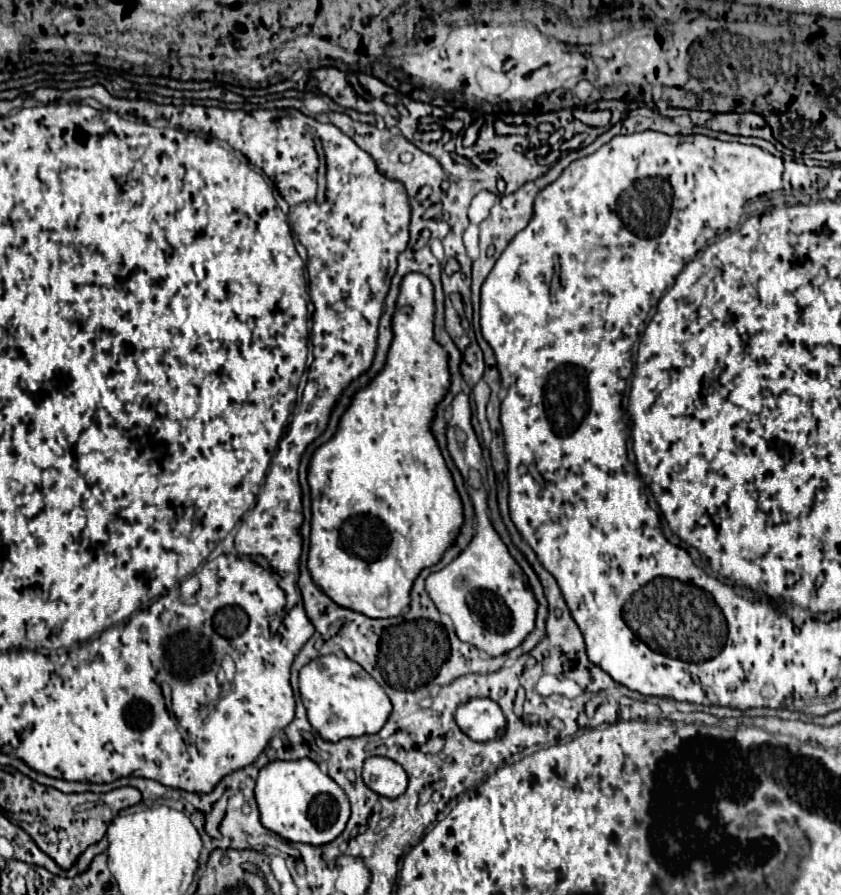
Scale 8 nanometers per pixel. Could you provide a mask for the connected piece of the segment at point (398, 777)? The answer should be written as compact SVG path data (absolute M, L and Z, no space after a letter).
M370 757L364 761L362 769L364 783L382 797L396 799L406 791L408 777L402 765L388 757Z

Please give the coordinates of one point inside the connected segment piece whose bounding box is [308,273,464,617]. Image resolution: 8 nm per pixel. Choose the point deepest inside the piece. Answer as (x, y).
(367, 545)

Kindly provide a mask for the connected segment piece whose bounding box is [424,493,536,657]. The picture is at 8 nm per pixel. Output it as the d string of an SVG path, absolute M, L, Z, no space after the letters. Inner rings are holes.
M476 493L476 503L476 533L470 545L444 569L430 573L424 587L436 609L452 619L460 641L474 645L490 657L498 657L518 647L534 629L536 599L526 583L524 571L512 559L490 523L486 493Z

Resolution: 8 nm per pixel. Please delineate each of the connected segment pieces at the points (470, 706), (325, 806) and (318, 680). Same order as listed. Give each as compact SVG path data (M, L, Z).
M474 697L462 703L454 711L454 721L474 741L490 741L506 725L500 705L486 697Z
M308 757L298 761L276 759L264 765L258 773L254 795L262 825L292 843L330 843L344 831L350 817L350 803L346 793Z
M322 655L304 665L300 669L300 693L312 727L326 741L378 733L392 711L384 689L356 661L338 655Z

